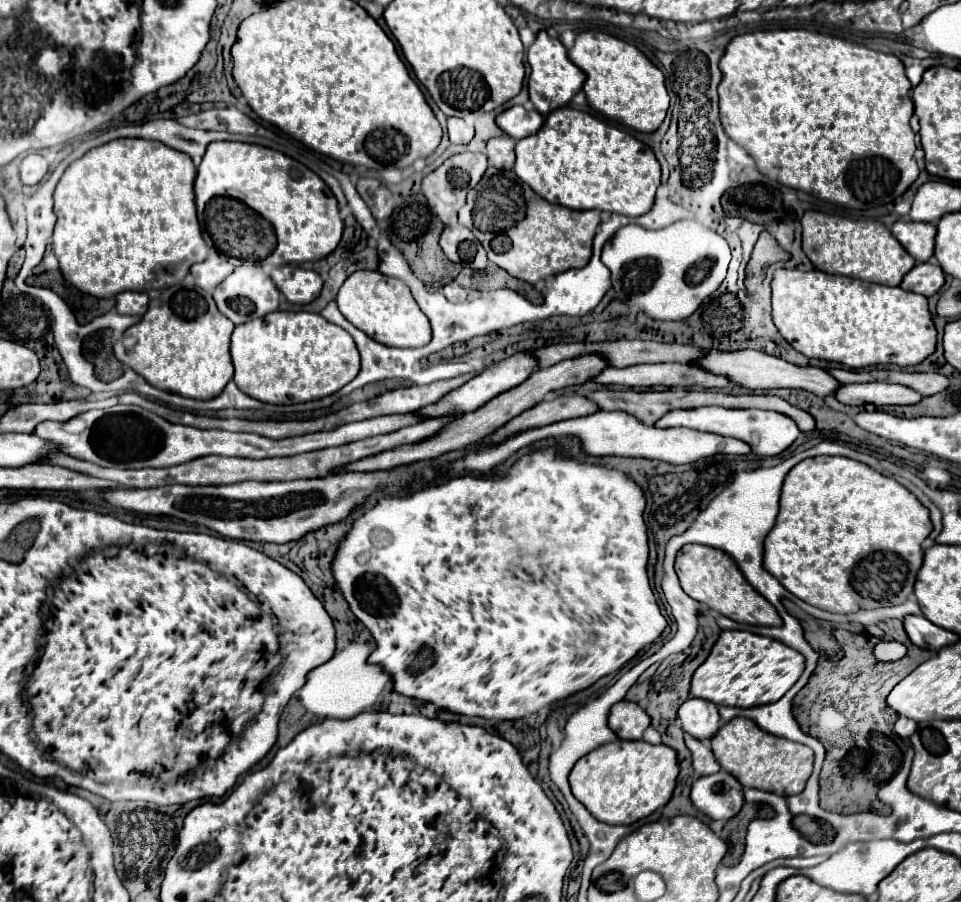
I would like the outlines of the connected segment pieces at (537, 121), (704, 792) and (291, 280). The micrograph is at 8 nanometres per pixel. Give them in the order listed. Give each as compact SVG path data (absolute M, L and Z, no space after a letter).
M520 105L516 107L510 107L506 111L502 111L498 117L496 117L496 123L498 127L508 133L510 137L514 139L522 139L522 137L528 137L528 135L534 135L542 123L544 123L544 117L538 113L538 111L528 111Z
M718 771L694 781L690 799L694 807L710 819L730 819L744 805L742 785L726 771Z
M298 265L276 267L272 269L270 277L282 291L282 295L296 305L312 303L322 289L322 277L316 271L308 271Z

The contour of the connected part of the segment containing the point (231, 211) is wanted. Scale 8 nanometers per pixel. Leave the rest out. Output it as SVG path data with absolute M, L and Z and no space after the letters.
M212 143L212 145L208 145L206 155L204 155L204 159L202 159L200 167L198 167L198 175L196 175L196 183L194 183L194 193L198 220L200 222L204 221L206 231L212 237L216 249L222 251L228 257L236 257L236 259L242 259L242 261L266 261L268 257L272 257L272 255L278 253L288 263L320 261L320 259L324 259L326 255L330 255L336 249L336 245L340 243L340 237L342 237L344 223L342 223L340 213L338 213L336 197L332 195L332 191L328 189L328 185L314 171L310 171L308 167L304 167L300 161L296 161L292 157L286 157L280 151L262 147L262 145L250 145L250 143Z

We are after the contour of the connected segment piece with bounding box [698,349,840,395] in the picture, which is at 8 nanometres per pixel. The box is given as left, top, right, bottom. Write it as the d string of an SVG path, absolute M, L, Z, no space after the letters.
M744 349L744 351L710 351L704 361L698 361L700 367L716 373L716 375L726 375L734 385L746 387L746 389L772 389L772 387L792 387L792 389L808 389L818 395L830 395L834 393L836 385L840 385L834 377L830 377L824 369L820 367L798 367L792 365L784 359L754 351L754 349Z

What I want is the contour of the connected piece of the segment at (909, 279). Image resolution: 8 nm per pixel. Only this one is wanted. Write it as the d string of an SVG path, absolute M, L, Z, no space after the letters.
M920 263L914 265L902 279L900 287L904 291L912 291L924 297L930 297L934 293L940 291L940 287L944 285L944 273L938 265L932 263Z

